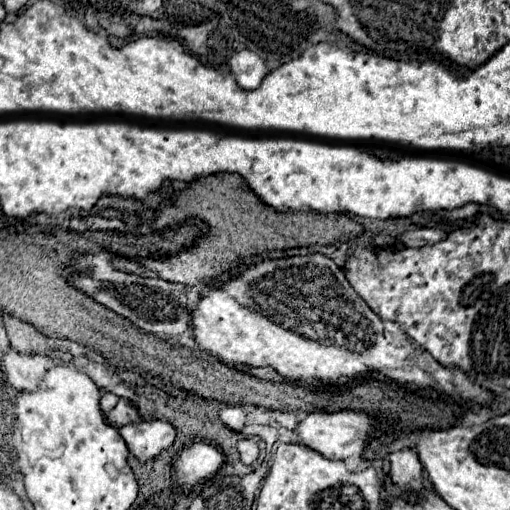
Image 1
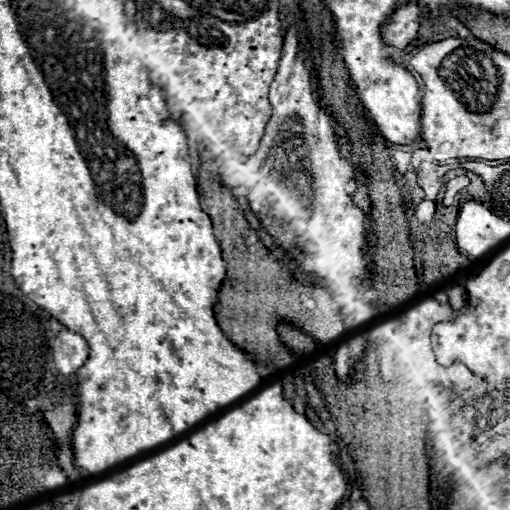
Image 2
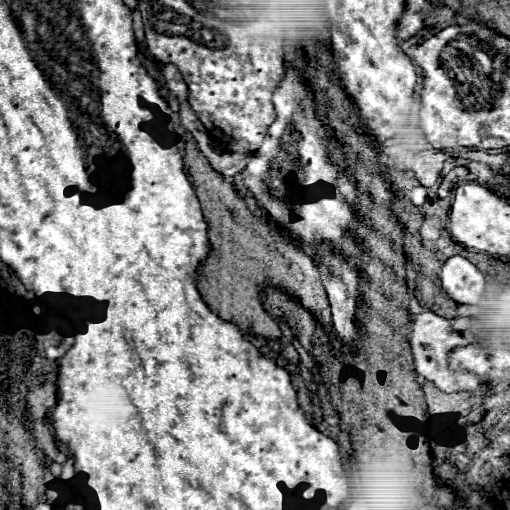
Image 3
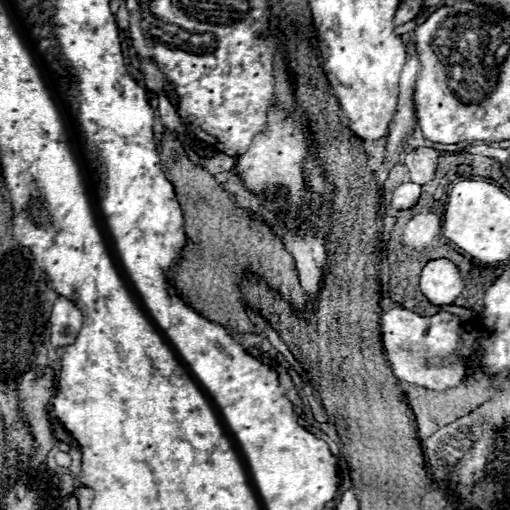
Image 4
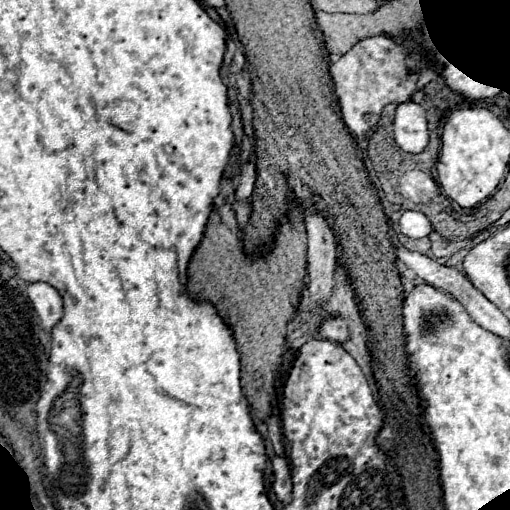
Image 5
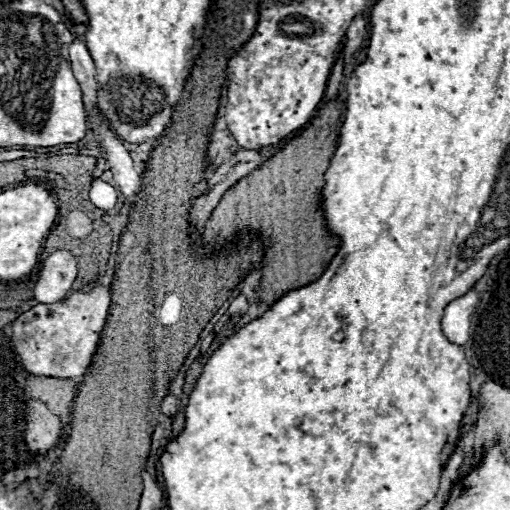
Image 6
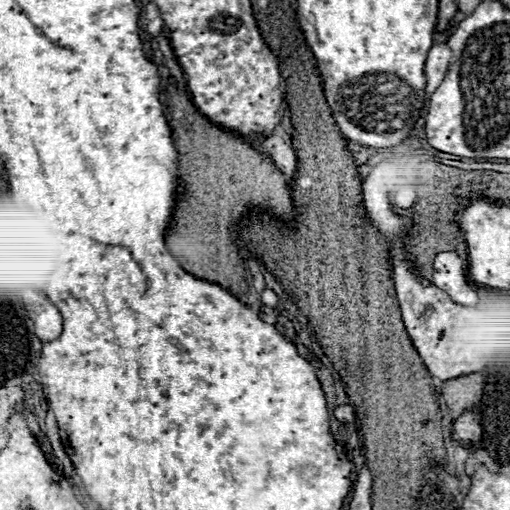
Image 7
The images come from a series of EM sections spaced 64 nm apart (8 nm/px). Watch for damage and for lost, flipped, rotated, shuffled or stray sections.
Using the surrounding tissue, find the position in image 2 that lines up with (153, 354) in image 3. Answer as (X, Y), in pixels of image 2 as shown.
(164, 372)

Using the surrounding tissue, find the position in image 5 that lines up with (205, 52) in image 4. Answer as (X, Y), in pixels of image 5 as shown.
(332, 455)

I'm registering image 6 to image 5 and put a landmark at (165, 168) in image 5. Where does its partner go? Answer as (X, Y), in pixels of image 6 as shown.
(283, 376)

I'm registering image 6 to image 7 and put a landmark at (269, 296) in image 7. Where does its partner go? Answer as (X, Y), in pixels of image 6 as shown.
(243, 294)

